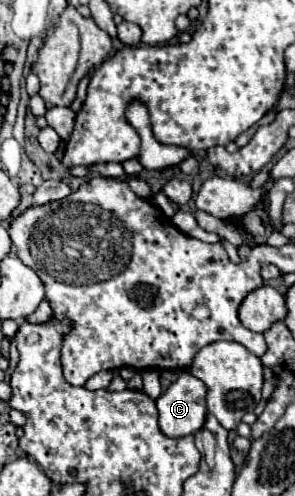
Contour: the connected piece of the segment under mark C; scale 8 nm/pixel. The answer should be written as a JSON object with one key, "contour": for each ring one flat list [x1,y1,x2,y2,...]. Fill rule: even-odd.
{"contour":[[182,372,156,400,158,424,168,438,196,434,206,418,206,386,196,376]]}

